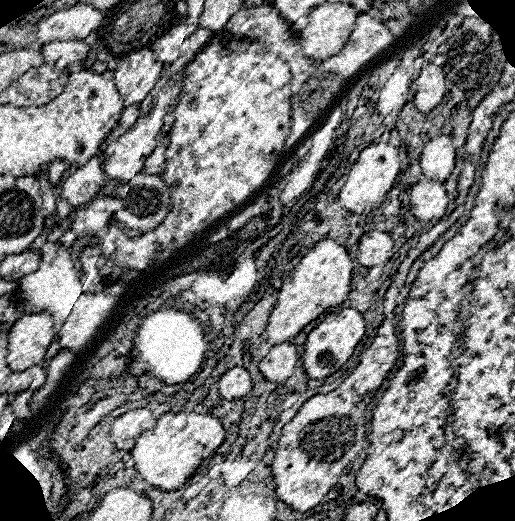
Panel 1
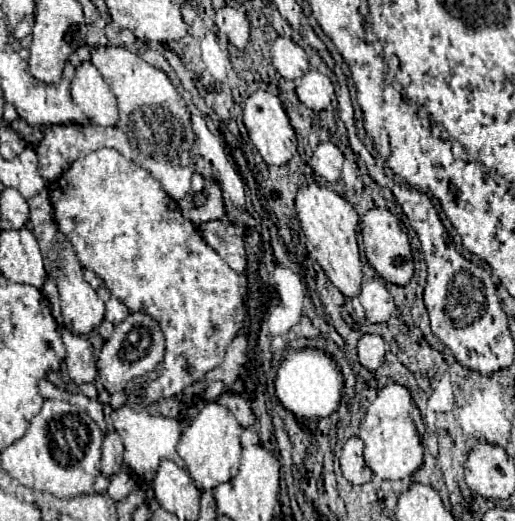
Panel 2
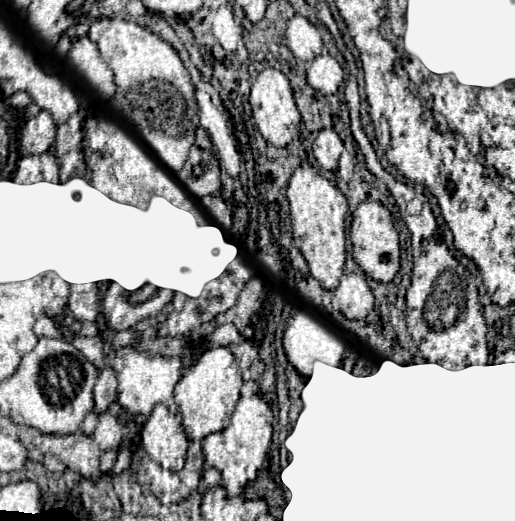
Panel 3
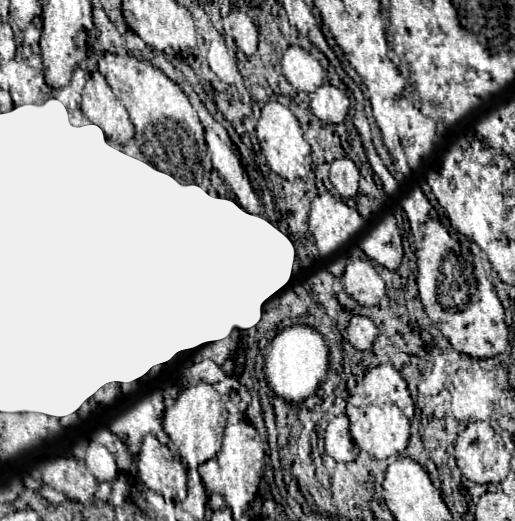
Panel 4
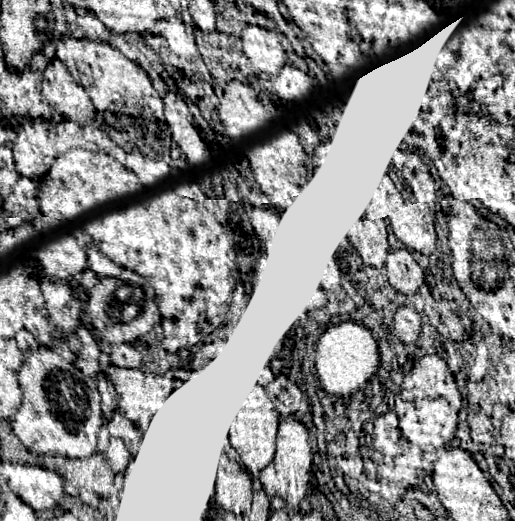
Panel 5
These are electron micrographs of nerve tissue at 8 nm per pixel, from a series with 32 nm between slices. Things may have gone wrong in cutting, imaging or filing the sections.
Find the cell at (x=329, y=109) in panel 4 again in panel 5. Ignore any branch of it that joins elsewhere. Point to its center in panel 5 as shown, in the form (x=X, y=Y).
(x=293, y=86)

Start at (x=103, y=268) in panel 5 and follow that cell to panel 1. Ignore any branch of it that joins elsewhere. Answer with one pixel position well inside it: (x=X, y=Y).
(x=155, y=164)

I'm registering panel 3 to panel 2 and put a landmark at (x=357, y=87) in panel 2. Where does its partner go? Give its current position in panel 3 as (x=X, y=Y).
(x=364, y=77)

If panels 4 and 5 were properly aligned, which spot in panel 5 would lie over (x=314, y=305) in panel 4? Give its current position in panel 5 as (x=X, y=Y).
(x=361, y=302)

